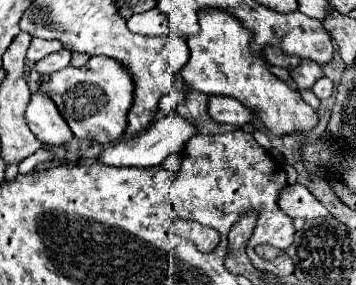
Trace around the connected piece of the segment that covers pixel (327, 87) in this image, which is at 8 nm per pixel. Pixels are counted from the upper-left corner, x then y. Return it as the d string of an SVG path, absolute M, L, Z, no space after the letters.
M321 77L321 79L313 85L313 93L315 93L321 101L329 99L329 97L331 97L331 93L333 93L333 83L331 83L331 79Z

